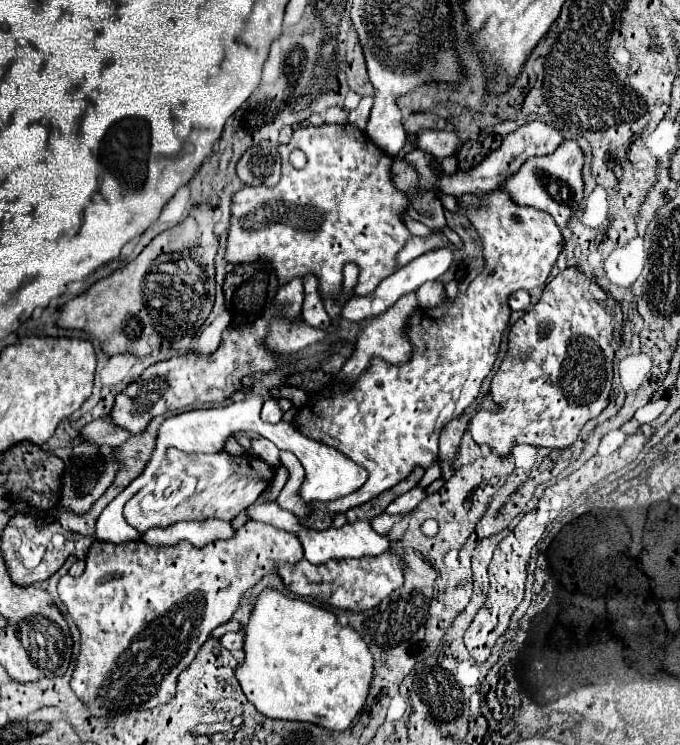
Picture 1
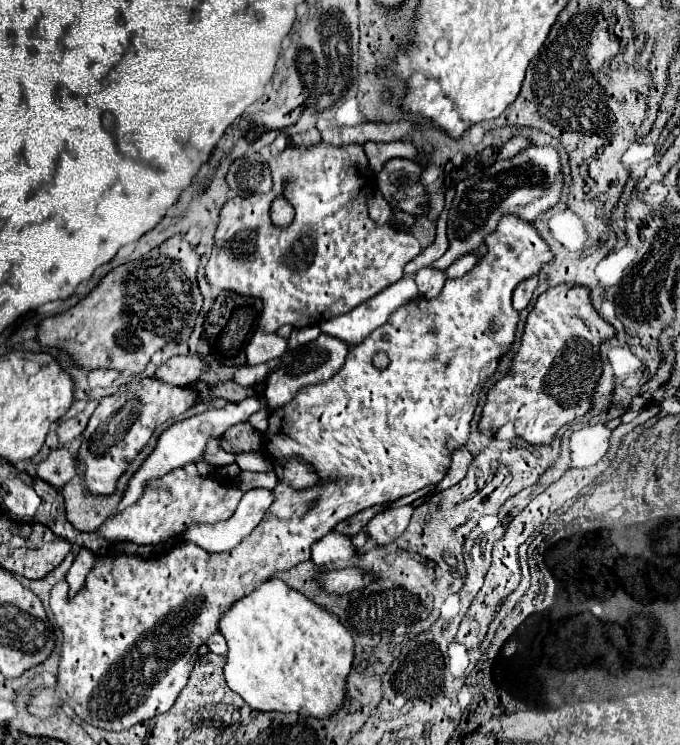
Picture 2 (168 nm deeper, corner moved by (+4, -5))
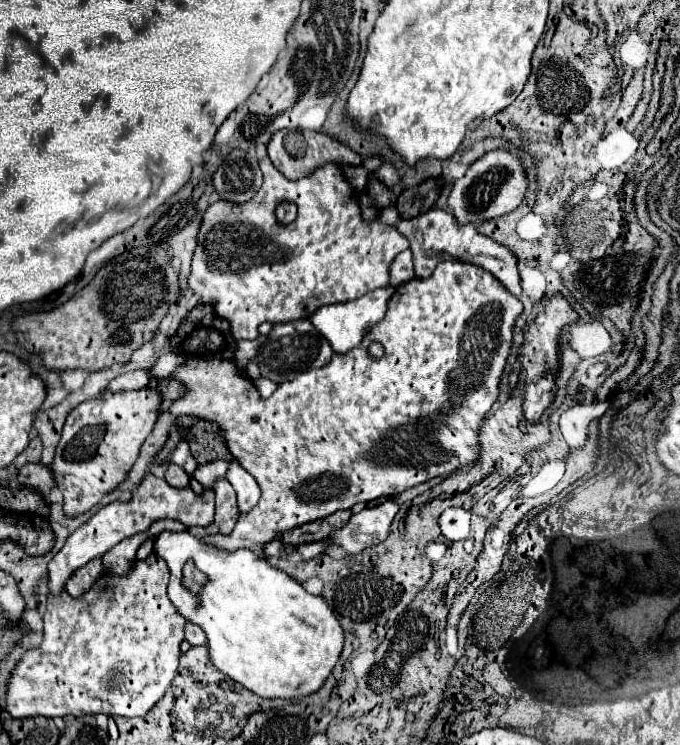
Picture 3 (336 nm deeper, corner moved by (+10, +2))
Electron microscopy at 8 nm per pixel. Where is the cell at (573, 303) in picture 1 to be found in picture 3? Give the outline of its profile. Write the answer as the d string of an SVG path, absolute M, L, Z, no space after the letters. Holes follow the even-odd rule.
M562 295L544 299L534 323L524 331L524 345L520 349L520 367L518 373L526 383L524 393L524 415L528 421L538 421L544 409L554 403L554 375L558 371L558 337L562 327L576 321L576 313Z

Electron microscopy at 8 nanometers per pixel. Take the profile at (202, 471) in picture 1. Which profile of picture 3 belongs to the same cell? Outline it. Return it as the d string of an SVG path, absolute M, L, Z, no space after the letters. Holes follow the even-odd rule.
M148 475L140 487L136 489L132 501L128 503L110 503L102 509L98 509L84 525L80 525L64 543L64 547L52 557L52 561L48 563L48 589L50 593L62 593L68 577L84 567L88 561L92 561L94 557L102 557L108 549L112 549L116 543L120 543L122 539L146 531L150 527L152 521L156 519L176 519L182 521L184 525L192 527L192 525L210 525L214 519L214 493L212 491L204 491L202 495L194 495L192 489L176 489L166 485L164 479L158 479L154 475Z

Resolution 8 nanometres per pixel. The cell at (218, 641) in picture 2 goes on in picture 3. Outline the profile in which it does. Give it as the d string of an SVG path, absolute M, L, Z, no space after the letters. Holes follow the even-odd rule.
M186 623L184 625L184 639L190 643L190 645L206 645L206 637L204 637L204 631L192 623Z

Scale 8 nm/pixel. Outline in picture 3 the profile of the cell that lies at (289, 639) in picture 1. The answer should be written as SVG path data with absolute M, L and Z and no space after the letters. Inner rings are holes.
M162 531L154 539L154 553L162 557L170 567L168 597L172 605L186 621L198 625L206 633L208 657L222 673L244 685L248 691L268 699L304 697L316 693L322 687L332 667L336 665L344 643L342 627L322 597L310 595L296 579L272 567L266 559L256 557L250 549L222 551L220 547L202 543L190 533ZM186 561L194 561L194 565L208 577L196 595L184 587L182 567Z

